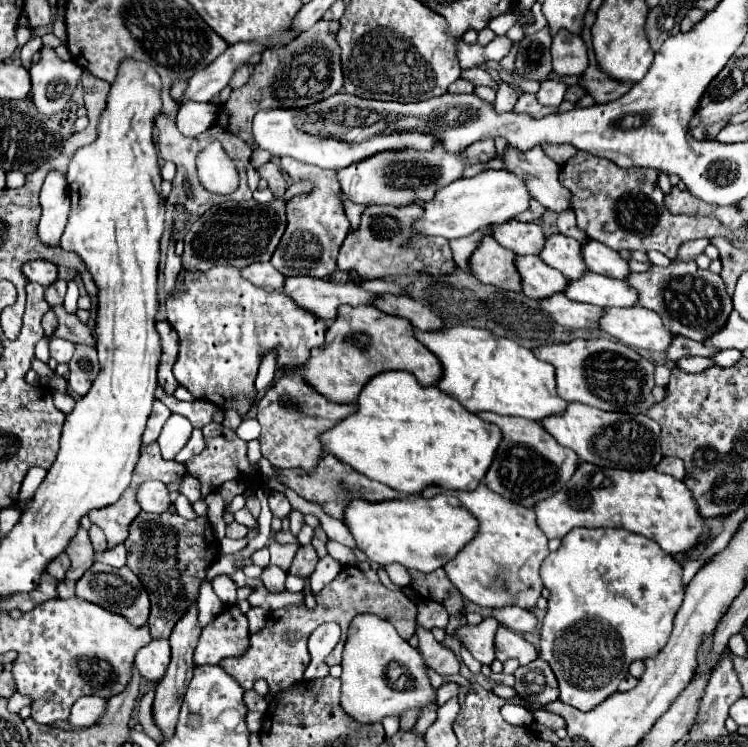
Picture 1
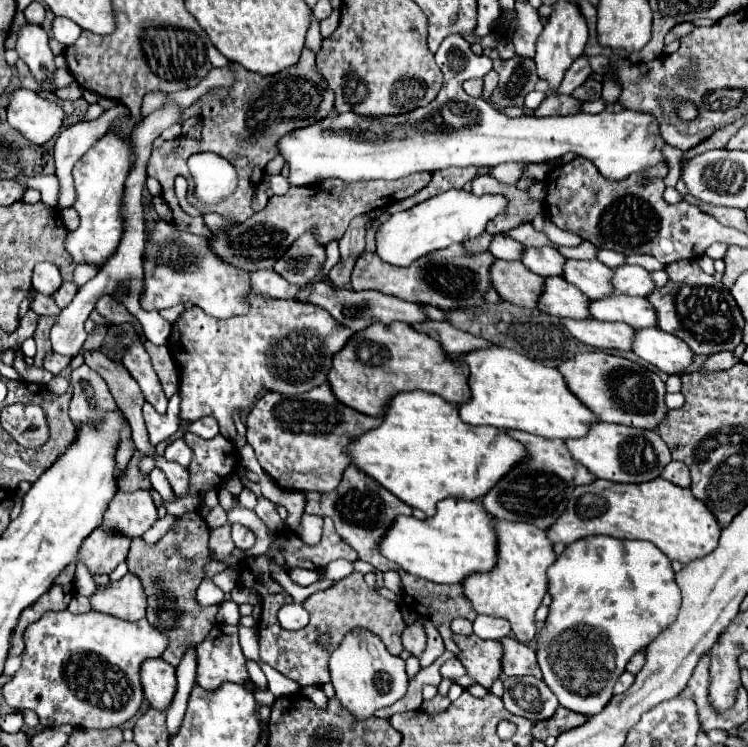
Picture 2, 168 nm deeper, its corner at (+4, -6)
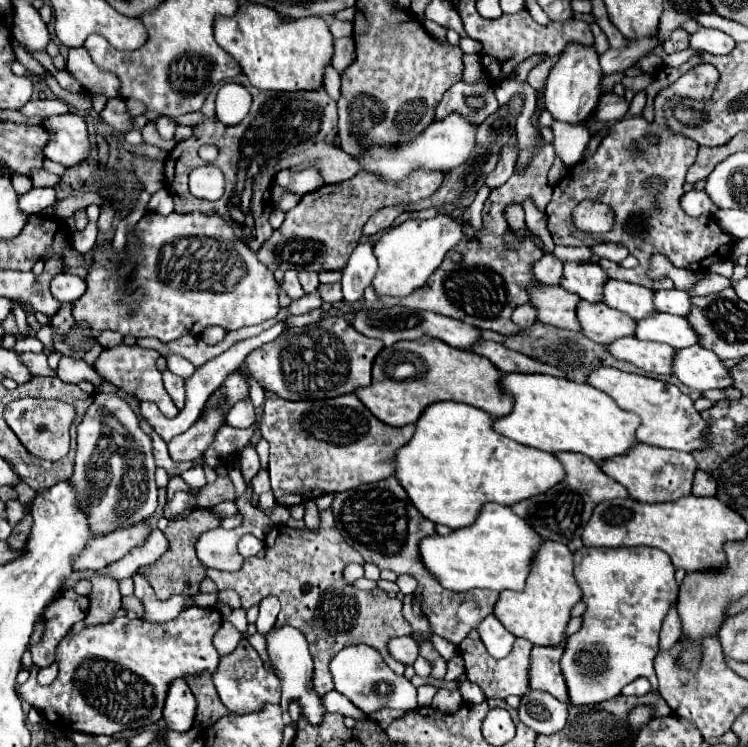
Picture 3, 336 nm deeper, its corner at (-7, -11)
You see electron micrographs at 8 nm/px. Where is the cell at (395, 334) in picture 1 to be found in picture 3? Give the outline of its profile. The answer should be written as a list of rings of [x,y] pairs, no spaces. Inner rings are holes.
[[[422,337],[420,341],[400,341],[392,347],[384,347],[382,353],[376,357],[374,367],[374,379],[368,387],[358,387],[354,393],[362,399],[362,403],[372,411],[376,419],[380,419],[386,425],[402,427],[406,423],[416,423],[420,413],[436,401],[460,401],[472,407],[478,407],[486,411],[492,417],[508,415],[512,409],[512,399],[500,391],[498,387],[500,371],[482,355],[476,355],[472,351],[460,351],[456,347],[448,347],[436,339]],[[392,353],[414,353],[422,359],[426,373],[422,377],[414,379],[392,379],[384,373],[384,363]]]

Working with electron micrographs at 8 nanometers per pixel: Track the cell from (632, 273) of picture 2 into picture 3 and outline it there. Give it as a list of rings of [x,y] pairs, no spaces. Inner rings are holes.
[[[680,289],[654,291],[654,303],[656,303],[658,311],[682,315],[682,317],[686,317],[690,311],[690,295]]]

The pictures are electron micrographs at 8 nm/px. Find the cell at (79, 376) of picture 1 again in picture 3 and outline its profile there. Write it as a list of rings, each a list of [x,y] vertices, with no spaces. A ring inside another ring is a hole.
[[[98,391],[94,395],[92,405],[84,413],[82,423],[78,425],[78,449],[76,449],[76,463],[74,463],[74,475],[70,477],[70,483],[80,491],[80,501],[84,505],[84,511],[90,517],[90,527],[94,535],[108,533],[122,525],[134,525],[138,521],[148,519],[158,503],[158,487],[154,483],[154,457],[152,457],[152,443],[150,437],[140,429],[138,417],[132,411],[132,407],[118,395],[118,393],[106,393]]]

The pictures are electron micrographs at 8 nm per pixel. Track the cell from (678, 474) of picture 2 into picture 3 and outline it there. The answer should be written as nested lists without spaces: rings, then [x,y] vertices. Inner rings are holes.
[[[696,471],[694,483],[692,483],[692,493],[698,497],[712,497],[716,495],[716,479],[704,471]]]

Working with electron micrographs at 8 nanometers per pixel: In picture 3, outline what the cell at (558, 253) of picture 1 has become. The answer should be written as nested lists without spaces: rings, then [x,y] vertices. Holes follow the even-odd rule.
[[[608,279],[608,283],[604,283],[604,303],[630,315],[632,319],[642,319],[656,311],[650,289],[616,279]]]

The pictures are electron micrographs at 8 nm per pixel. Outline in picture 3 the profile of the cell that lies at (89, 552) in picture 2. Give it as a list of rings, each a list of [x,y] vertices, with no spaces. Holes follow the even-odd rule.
[[[94,575],[90,579],[90,611],[86,615],[86,625],[108,623],[112,613],[120,609],[120,581],[108,579],[108,575]]]

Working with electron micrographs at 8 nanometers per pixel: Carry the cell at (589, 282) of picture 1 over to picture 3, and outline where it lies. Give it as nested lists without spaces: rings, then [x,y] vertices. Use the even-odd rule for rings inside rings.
[[[660,311],[656,315],[648,315],[648,319],[638,319],[634,337],[640,341],[666,343],[674,349],[682,349],[698,343],[698,337],[686,319]]]

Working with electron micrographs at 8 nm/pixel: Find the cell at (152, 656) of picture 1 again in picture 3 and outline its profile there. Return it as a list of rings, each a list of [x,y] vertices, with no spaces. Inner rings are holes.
[[[176,679],[168,689],[168,699],[164,703],[164,721],[168,729],[174,731],[188,731],[194,723],[196,713],[196,699],[184,679]]]

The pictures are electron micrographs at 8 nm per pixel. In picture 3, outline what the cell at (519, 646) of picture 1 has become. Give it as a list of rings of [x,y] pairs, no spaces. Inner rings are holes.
[[[534,647],[528,675],[530,675],[532,689],[548,691],[562,703],[568,703],[566,681],[558,665],[562,653],[564,653],[564,647]]]

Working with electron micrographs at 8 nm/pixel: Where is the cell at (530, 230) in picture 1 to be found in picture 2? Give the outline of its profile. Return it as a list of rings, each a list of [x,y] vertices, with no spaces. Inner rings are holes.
[[[525,248],[523,254],[523,264],[543,278],[563,276],[565,260],[567,258],[559,254],[557,248]]]

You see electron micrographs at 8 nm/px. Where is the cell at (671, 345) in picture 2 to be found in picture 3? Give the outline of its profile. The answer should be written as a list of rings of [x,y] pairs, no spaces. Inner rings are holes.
[[[700,345],[688,349],[684,347],[674,353],[672,375],[696,391],[726,389],[732,385],[728,369],[722,365],[722,361]]]

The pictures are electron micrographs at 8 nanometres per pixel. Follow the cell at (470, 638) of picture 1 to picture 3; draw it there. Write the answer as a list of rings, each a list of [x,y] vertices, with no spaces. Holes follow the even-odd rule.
[[[466,637],[460,643],[458,653],[462,655],[462,659],[466,663],[468,681],[480,685],[488,699],[492,699],[492,697],[494,699],[506,699],[508,695],[522,697],[524,693],[530,691],[530,685],[528,685],[528,657],[530,657],[530,649],[532,649],[532,643],[528,643],[528,639],[516,639],[512,651],[504,659],[492,659],[492,655],[488,655],[488,651],[484,651],[484,643],[472,641],[472,639]]]

